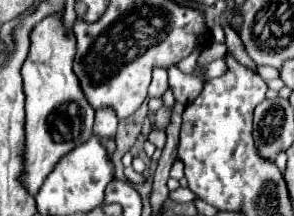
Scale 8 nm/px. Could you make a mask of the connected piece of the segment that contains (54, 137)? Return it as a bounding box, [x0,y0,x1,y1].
[23,17,95,195]

